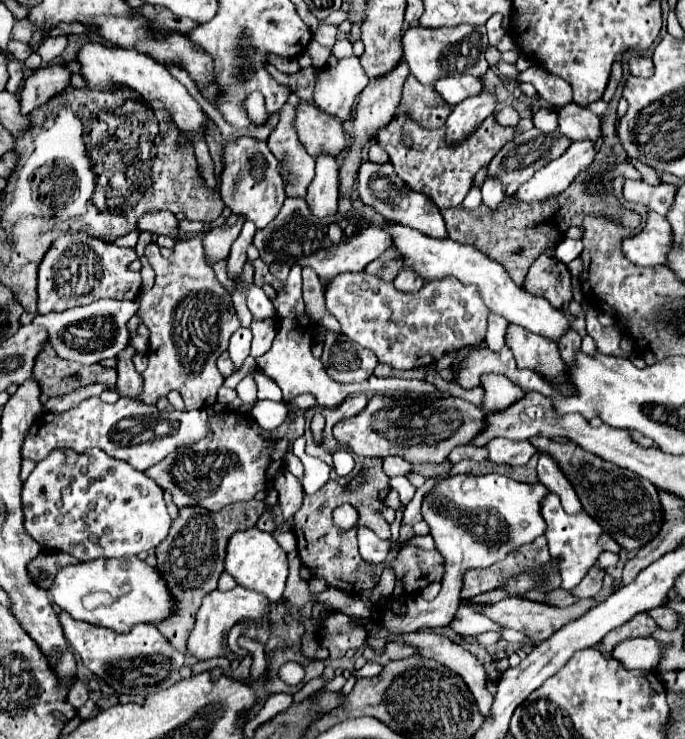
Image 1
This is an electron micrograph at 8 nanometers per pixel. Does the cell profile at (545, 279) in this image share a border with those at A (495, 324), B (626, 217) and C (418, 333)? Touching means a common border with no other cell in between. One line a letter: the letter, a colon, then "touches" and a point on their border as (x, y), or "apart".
A: apart
B: touches (530, 266)
C: apart

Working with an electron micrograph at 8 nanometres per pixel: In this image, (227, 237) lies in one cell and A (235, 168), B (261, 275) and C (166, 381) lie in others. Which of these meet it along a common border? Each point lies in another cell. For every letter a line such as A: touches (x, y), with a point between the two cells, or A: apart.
A: touches (239, 216)
B: apart
C: touches (203, 253)

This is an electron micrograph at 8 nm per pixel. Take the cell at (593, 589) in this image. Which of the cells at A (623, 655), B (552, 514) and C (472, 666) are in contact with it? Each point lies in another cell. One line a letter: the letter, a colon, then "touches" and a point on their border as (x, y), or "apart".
A: apart
B: touches (583, 577)
C: apart

